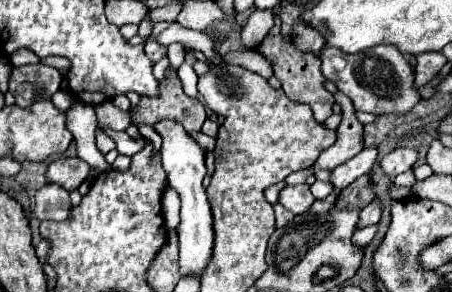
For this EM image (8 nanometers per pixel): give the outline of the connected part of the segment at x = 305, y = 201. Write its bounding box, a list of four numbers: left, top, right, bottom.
[280,184,314,214]

